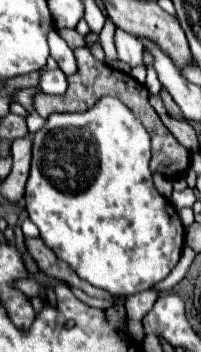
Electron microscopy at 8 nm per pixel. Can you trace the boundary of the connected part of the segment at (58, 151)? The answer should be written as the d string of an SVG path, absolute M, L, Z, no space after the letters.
M103 96L93 108L89 108L87 112L75 112L75 114L51 114L47 120L47 126L43 130L39 130L33 136L33 162L31 162L31 174L27 180L27 192L25 192L25 200L27 200L27 212L31 222L39 228L43 242L61 258L65 260L75 272L77 276L81 276L83 280L87 280L91 286L95 288L103 288L107 292L111 292L113 296L131 296L143 290L153 288L153 284L161 282L167 278L167 274L173 270L173 266L179 262L181 256L181 248L185 244L185 228L177 216L175 206L163 198L157 188L153 186L151 180L151 172L149 172L149 158L151 158L151 146L149 146L149 134L143 128L143 124L113 96Z

